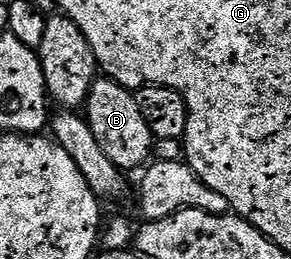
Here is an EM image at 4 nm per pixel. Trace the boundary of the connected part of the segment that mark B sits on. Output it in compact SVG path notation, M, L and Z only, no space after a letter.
M98 79L88 92L87 109L88 126L92 129L94 139L98 139L98 147L102 147L102 155L106 155L110 163L122 171L139 170L153 156L154 138L150 127L146 127L146 119L142 119L142 110L138 108L133 90L111 79Z

